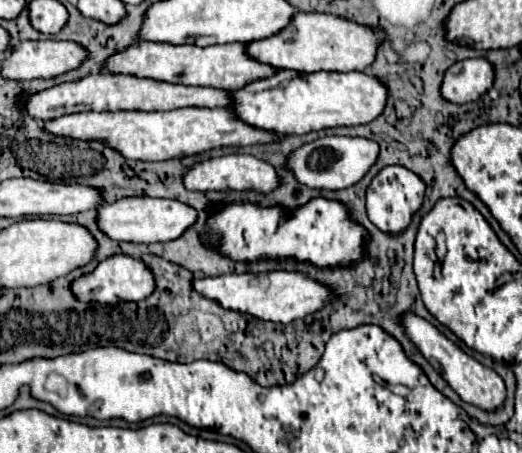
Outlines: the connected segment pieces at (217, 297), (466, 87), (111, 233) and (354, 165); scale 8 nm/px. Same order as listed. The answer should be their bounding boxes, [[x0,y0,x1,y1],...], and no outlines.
[[192,272,332,324],[440,58,494,104],[96,198,196,242],[288,136,378,190]]

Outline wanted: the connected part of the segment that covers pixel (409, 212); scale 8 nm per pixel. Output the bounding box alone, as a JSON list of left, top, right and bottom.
[366,165,425,232]

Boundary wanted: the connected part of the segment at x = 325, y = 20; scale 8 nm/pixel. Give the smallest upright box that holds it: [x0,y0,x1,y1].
[246,12,384,72]

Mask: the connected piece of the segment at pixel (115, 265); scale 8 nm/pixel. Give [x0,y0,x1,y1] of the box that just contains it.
[70,256,154,304]

